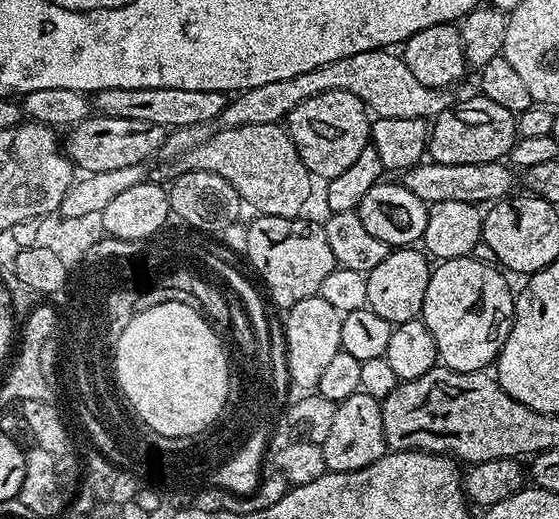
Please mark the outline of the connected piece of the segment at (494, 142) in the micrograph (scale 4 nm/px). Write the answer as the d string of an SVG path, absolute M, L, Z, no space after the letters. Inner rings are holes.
M474 93L470 99L454 102L443 113L439 113L429 128L429 145L427 155L432 162L439 165L475 165L476 163L496 163L504 160L512 147L517 144L517 115L503 105L495 105L486 95Z

